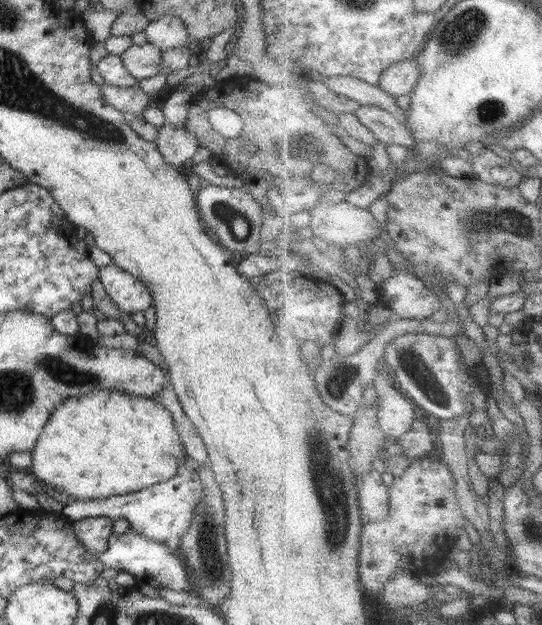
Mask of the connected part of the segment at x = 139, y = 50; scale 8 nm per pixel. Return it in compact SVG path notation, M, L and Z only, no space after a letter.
M150 42L144 45L132 44L121 55L128 73L138 79L148 79L161 73L162 51Z

